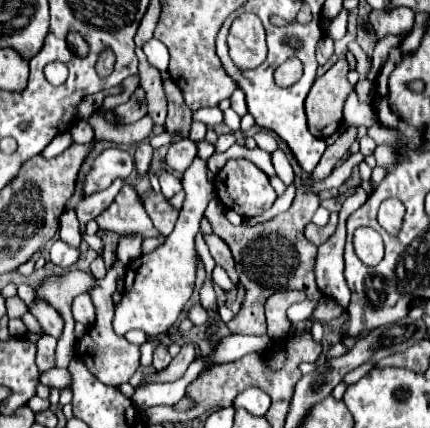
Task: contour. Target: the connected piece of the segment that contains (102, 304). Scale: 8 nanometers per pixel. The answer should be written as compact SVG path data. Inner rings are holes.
M117 260L108 270L103 279L97 280L96 286L90 292L90 296L95 307L96 318L90 332L86 330L84 336L78 340L76 344L76 358L90 370L90 374L94 374L100 382L104 384L112 384L112 386L120 386L124 382L128 382L134 372L138 370L138 360L140 360L140 350L136 344L130 344L124 336L118 336L112 328L112 318L114 318L114 303L112 302L112 294L116 290L116 282L125 278L126 266Z

